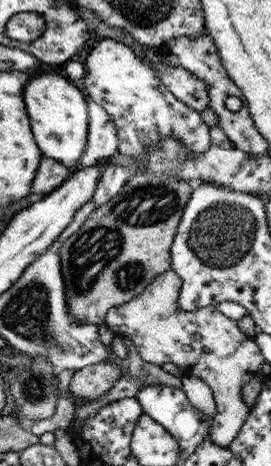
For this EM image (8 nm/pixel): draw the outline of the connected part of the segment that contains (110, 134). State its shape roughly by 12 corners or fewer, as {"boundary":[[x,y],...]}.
{"boundary":[[89,100],[88,146],[79,167],[114,158],[120,135],[108,111]]}

